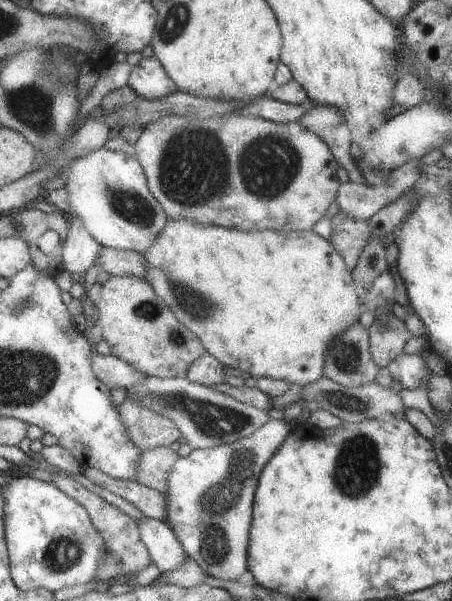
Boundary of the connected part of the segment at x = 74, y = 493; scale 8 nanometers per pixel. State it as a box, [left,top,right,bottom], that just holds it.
[49,473,151,585]

